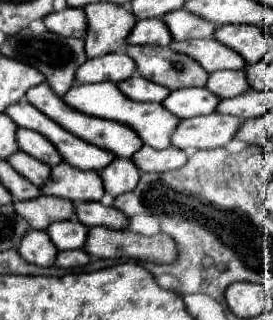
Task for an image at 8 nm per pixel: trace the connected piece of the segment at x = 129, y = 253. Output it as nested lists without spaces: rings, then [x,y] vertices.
[[[103,226],[89,228],[85,252],[95,258],[109,260],[141,260],[153,264],[171,264],[177,256],[177,244],[171,236],[159,232],[155,236],[141,236],[127,230],[111,230]]]

